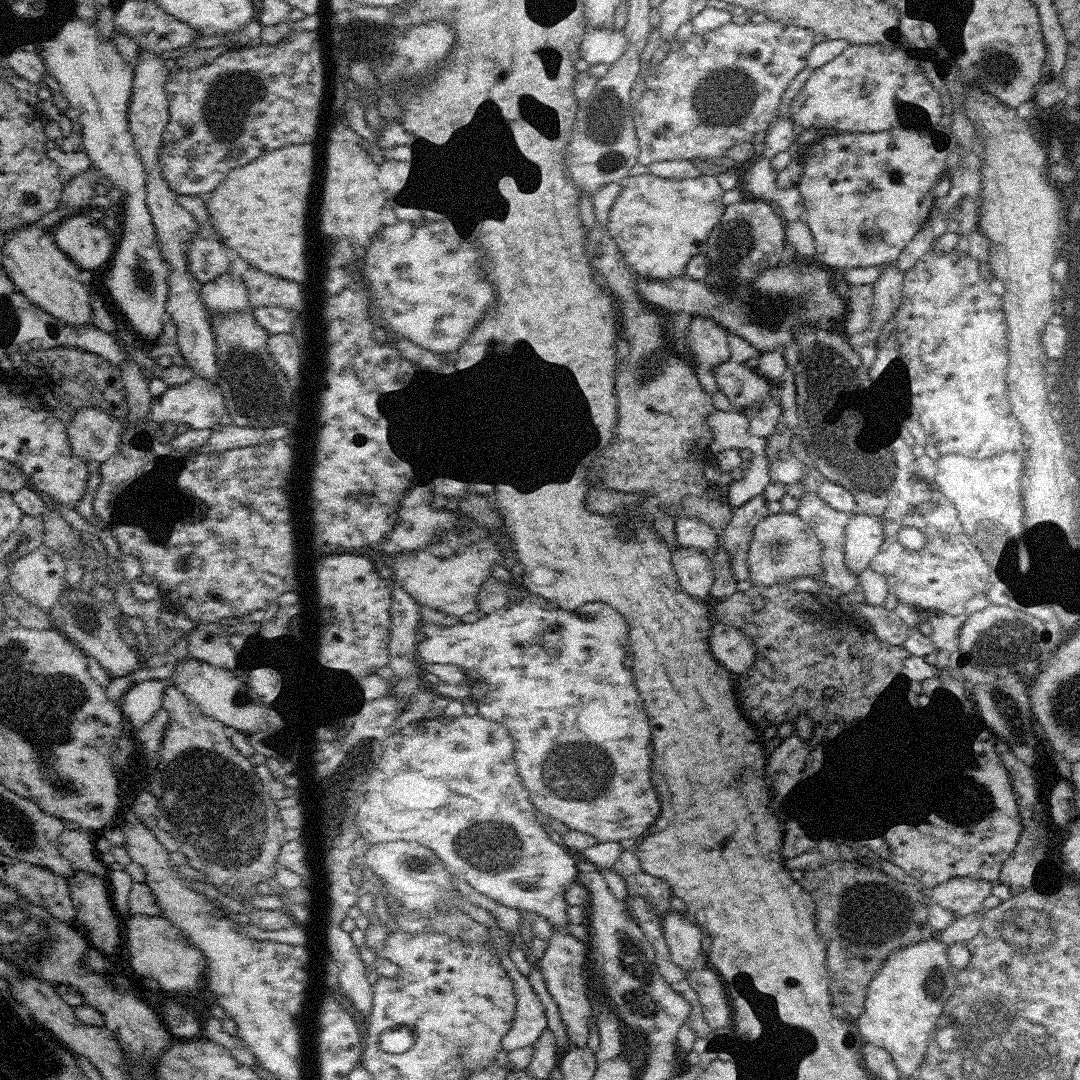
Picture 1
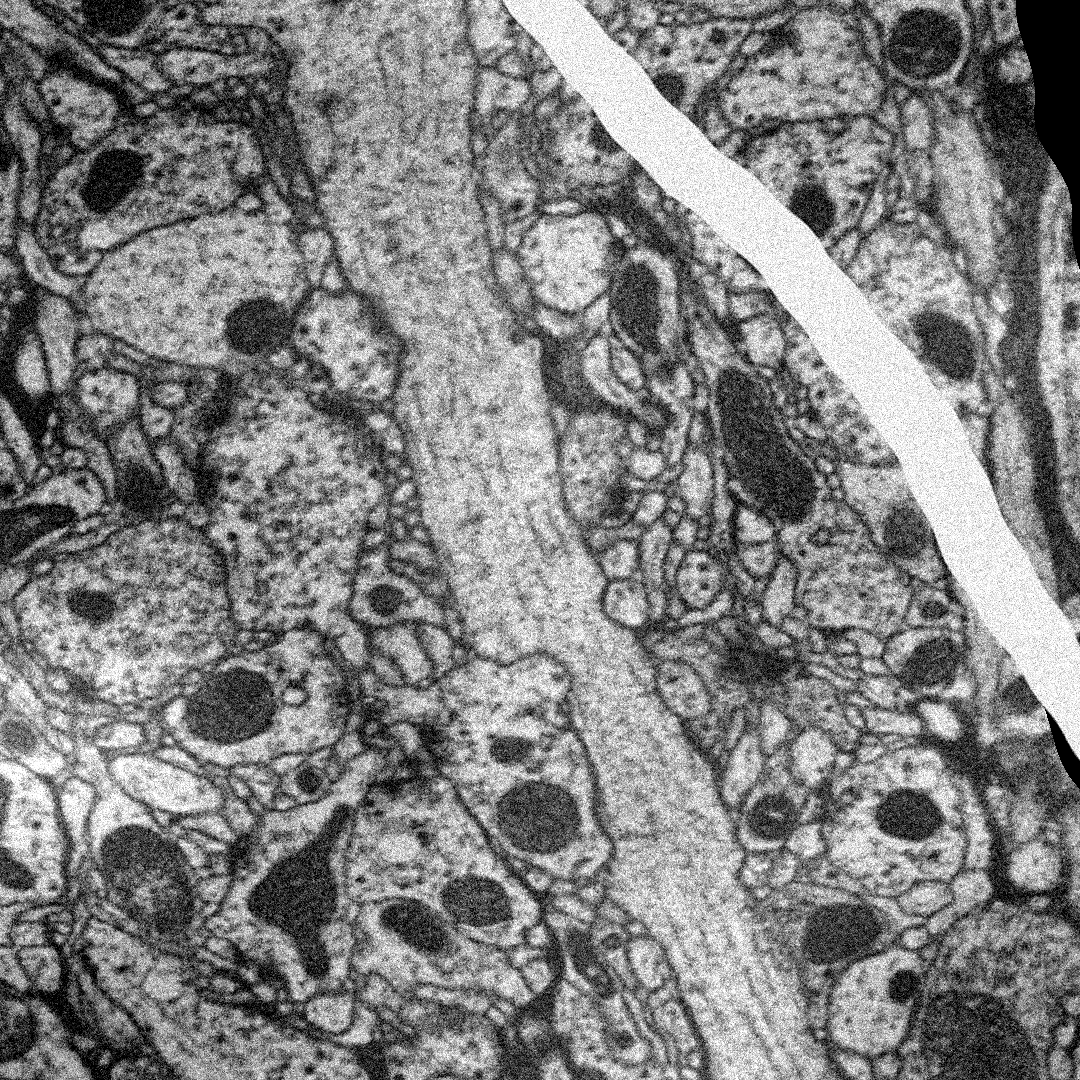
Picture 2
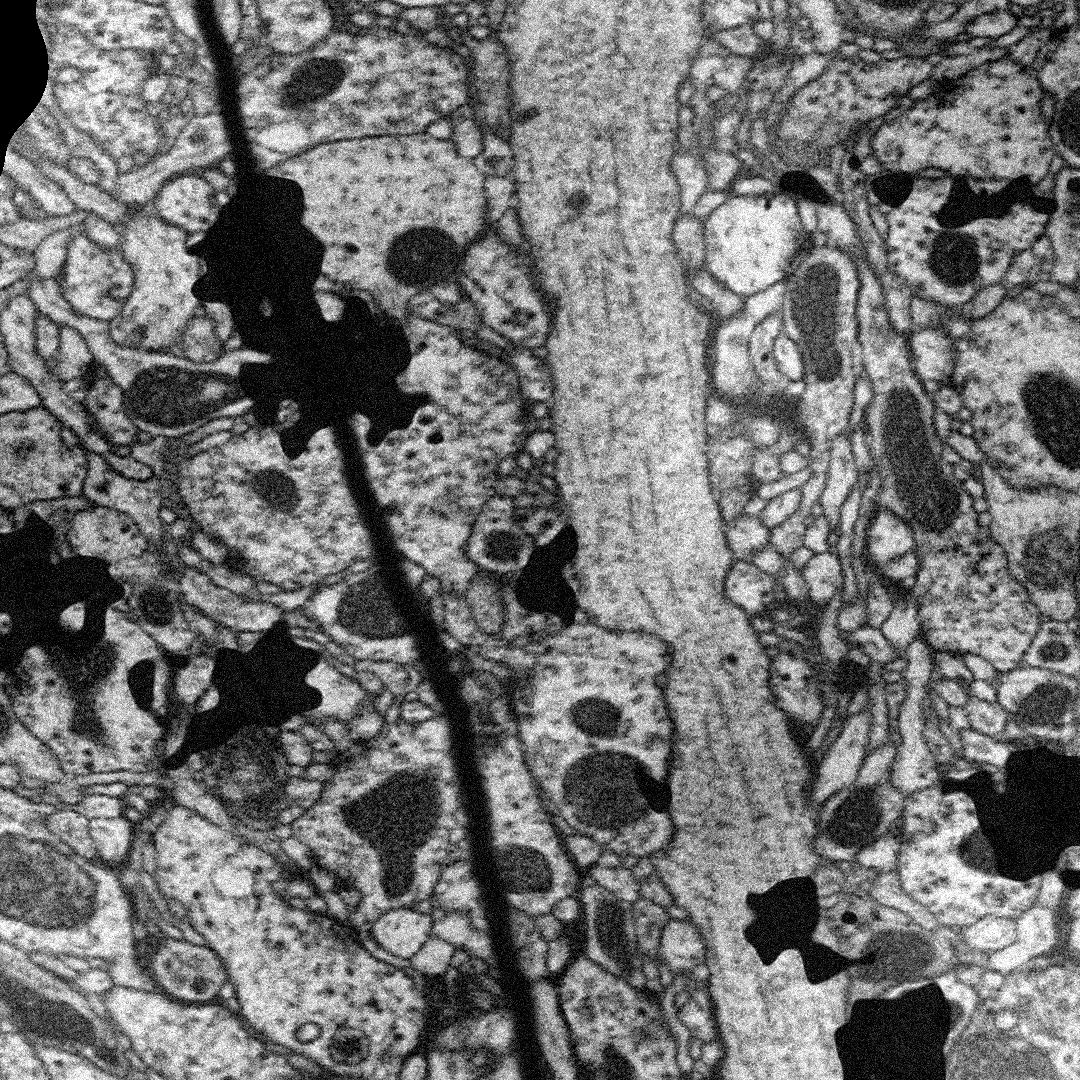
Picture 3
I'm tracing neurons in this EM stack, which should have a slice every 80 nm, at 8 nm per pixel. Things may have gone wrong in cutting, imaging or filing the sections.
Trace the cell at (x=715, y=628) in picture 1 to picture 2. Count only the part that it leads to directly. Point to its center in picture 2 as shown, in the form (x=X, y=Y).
(x=679, y=688)

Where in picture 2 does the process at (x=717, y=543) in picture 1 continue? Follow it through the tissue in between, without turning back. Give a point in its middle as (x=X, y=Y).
(x=621, y=561)

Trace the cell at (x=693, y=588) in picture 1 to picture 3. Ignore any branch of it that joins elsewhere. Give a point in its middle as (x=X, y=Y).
(x=749, y=586)

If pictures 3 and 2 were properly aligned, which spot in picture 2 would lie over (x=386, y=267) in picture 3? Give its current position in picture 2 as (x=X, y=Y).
(x=223, y=343)

